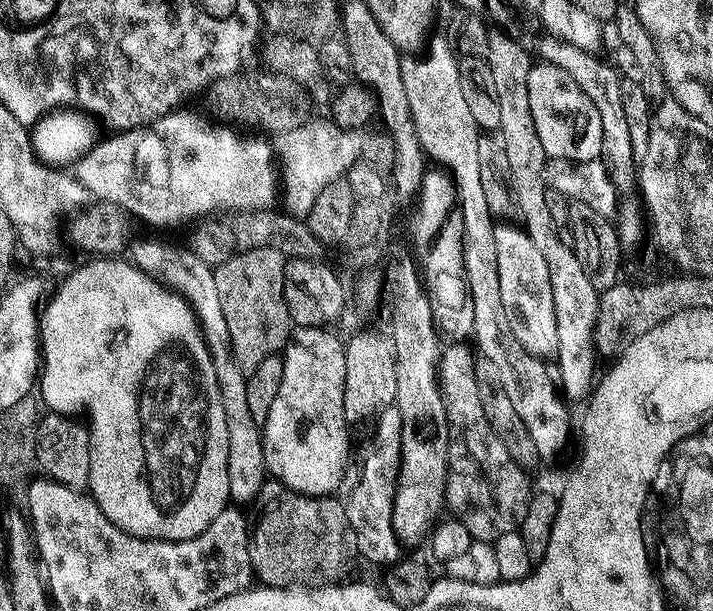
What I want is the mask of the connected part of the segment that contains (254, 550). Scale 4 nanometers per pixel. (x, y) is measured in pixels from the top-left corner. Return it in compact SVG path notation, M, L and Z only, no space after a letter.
M268 478L261 487L259 504L260 513L256 516L256 524L254 520L251 525L248 549L255 579L261 585L269 588L323 588L341 583L347 577L344 575L355 566L360 551L354 526L350 526L350 518L339 499L332 496L304 496L301 492L290 490L280 480Z

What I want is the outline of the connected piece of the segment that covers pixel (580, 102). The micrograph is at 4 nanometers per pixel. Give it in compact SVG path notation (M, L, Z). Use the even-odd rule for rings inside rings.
M539 63L531 67L526 86L535 130L545 155L570 160L573 164L599 159L602 124L598 110L569 73L560 67Z

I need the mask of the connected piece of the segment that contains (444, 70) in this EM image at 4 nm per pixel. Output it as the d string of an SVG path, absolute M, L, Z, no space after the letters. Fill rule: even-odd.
M440 44L425 60L408 58L401 63L401 74L404 76L405 92L409 102L412 126L416 131L416 139L421 149L432 157L440 166L444 164L480 164L481 129L477 128L470 109L466 106L466 94L462 90L460 81L460 65L455 51Z

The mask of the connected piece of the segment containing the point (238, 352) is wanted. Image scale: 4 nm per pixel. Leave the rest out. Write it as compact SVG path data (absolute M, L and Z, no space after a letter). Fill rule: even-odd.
M268 248L237 251L229 260L215 265L214 283L226 317L232 358L246 377L258 370L262 358L283 349L294 331L284 297L285 263L283 253Z

